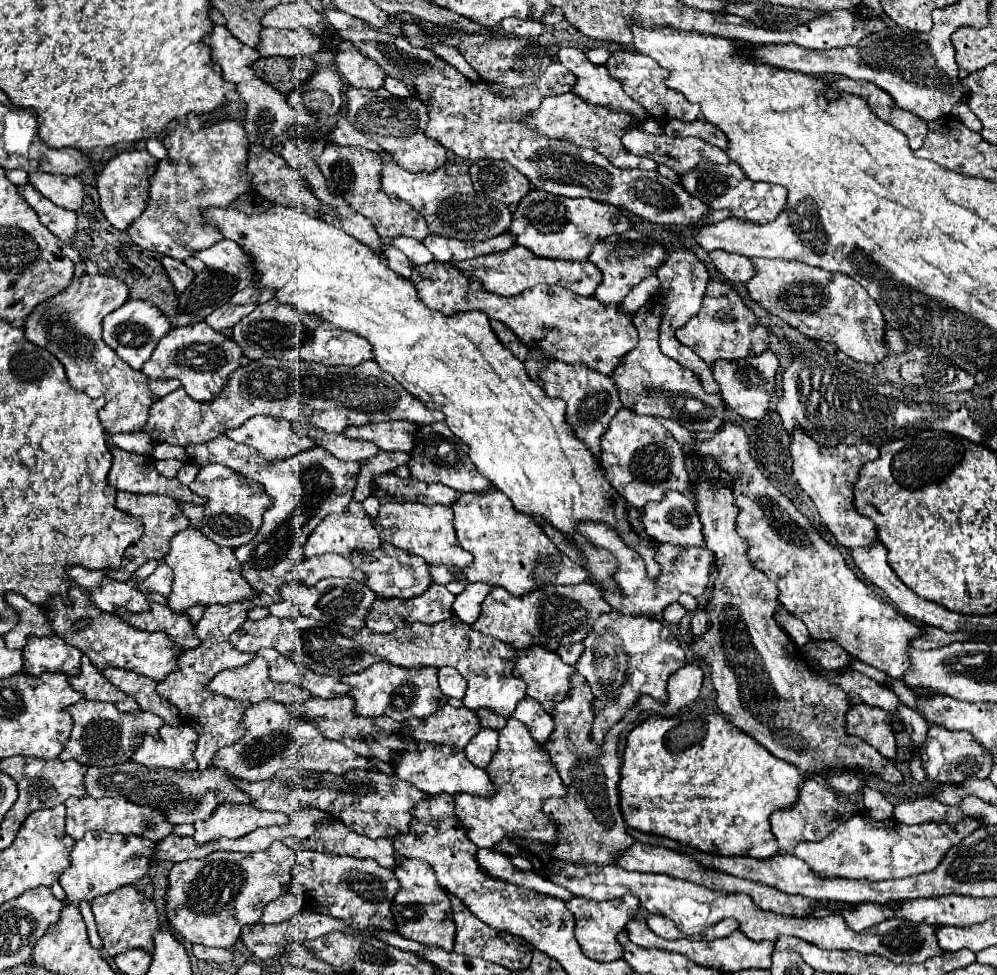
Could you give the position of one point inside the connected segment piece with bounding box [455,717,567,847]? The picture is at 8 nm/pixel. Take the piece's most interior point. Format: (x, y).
(525, 777)

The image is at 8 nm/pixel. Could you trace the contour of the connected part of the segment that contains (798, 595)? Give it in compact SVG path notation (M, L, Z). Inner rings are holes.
M723 425L709 441L697 445L701 453L717 457L733 477L737 477L735 497L741 513L737 531L749 541L749 559L779 587L779 603L801 619L811 637L837 641L855 659L901 679L911 669L909 643L921 635L921 627L895 611L881 599L873 587L865 585L845 563L841 551L829 545L811 525L811 521L765 479L755 459L749 455L749 437L739 425Z

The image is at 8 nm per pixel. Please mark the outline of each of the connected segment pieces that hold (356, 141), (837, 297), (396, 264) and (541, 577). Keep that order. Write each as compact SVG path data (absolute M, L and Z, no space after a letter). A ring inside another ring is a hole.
M345 117L339 119L337 129L331 133L331 141L337 145L347 145L347 147L363 147L369 151L375 151L383 163L395 163L393 157L389 157L389 153L385 153L375 141L371 141L369 137L365 137L361 131L357 131Z
M753 259L755 263L755 277L751 281L745 283L749 295L761 305L765 307L769 313L773 313L775 317L783 319L787 325L791 325L793 329L797 329L799 333L813 337L813 339L823 339L827 343L837 345L845 355L849 355L855 361L861 363L877 363L887 355L887 347L881 343L883 337L883 315L877 307L877 303L867 295L867 291L853 281L849 275L845 273L831 273L825 269L817 269L799 261L773 261L773 259Z
M383 241L385 245L385 259L387 259L387 263L391 265L391 269L393 271L397 271L399 275L405 275L405 277L409 277L411 275L411 269L413 269L413 263L397 249L397 247L393 247L391 245L391 241Z
M493 489L491 493L463 493L453 505L455 529L461 545L469 545L475 557L473 565L465 569L467 581L483 581L505 587L513 597L523 597L547 585L577 585L587 581L585 569L571 561L557 545L533 523L529 517L519 517L505 493Z

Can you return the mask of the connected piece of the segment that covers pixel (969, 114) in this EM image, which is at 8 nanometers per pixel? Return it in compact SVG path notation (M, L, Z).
M965 102L955 105L950 115L959 119L965 127L969 127L973 131L981 131L981 121L977 119L977 116L969 109Z

